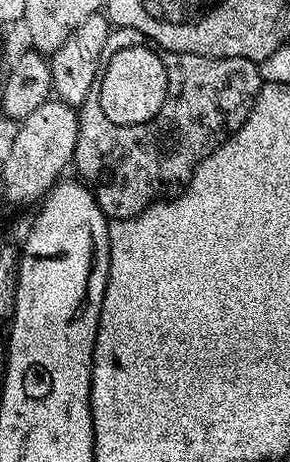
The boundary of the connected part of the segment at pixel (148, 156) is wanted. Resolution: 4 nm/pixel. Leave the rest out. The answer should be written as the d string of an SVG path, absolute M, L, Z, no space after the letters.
M167 50L167 102L163 102L149 118L145 120L137 120L131 124L111 124L99 110L97 100L95 100L95 89L89 88L89 96L83 105L78 107L79 131L77 132L77 144L75 145L75 157L73 159L74 169L79 169L78 177L82 179L86 185L90 186L95 192L95 199L99 207L103 209L103 213L108 219L132 218L140 214L147 206L160 200L166 200L172 196L182 194L191 183L191 177L196 168L201 164L201 160L205 160L205 156L209 156L219 147L225 139L233 132L237 132L237 128L241 128L241 124L245 124L245 120L249 116L249 112L253 108L253 104L259 95L259 89L264 84L263 77L259 74L259 67L254 62L245 60L244 58L210 58L209 56L197 56L196 54L178 54L172 50Z

